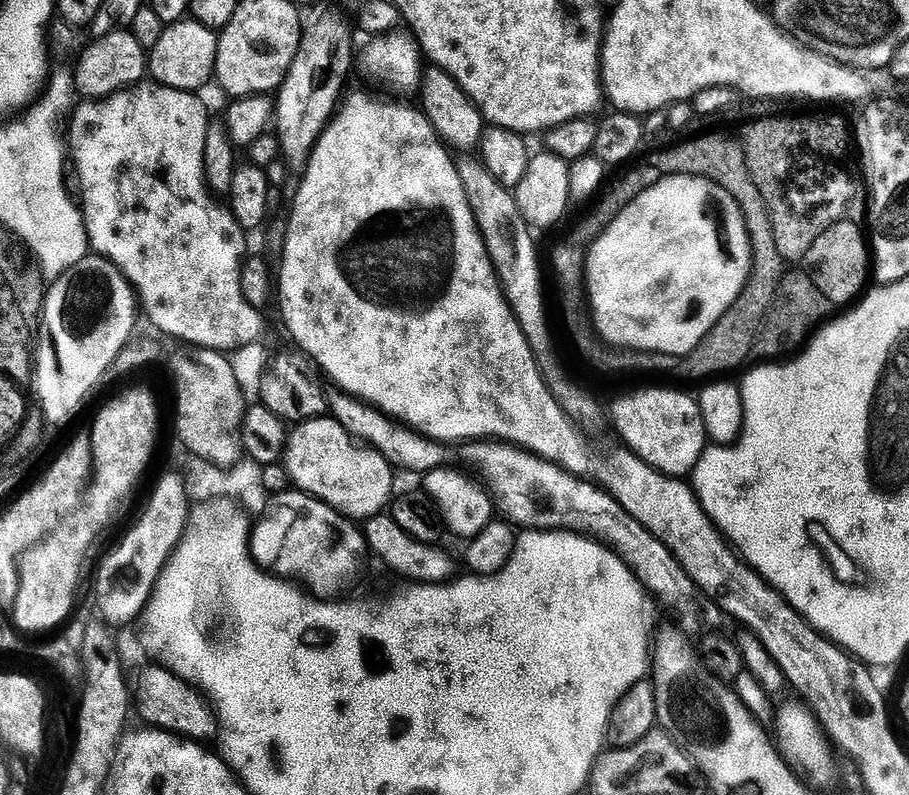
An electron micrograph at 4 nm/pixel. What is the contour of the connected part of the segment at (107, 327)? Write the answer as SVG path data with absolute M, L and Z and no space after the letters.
M45 293L44 307L38 324L34 350L33 387L47 420L60 426L79 408L86 396L100 383L102 374L131 343L138 312L112 312L105 307L104 320L85 339L80 338L66 325L66 312L70 300L67 296L52 296Z

